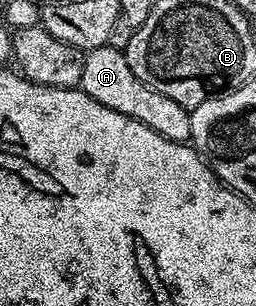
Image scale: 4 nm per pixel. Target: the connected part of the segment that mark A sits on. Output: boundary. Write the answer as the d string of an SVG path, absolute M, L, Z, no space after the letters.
M113 44L100 46L85 54L83 76L79 87L82 92L91 96L91 100L99 100L99 104L103 104L103 108L115 108L115 112L123 112L123 116L131 116L131 120L143 124L145 129L159 132L159 136L166 138L171 144L188 143L191 139L190 111L185 110L179 104L175 104L175 100L167 100L167 96L155 92L155 88L143 84L143 80L139 80L139 76L135 76L135 72L131 72L131 64L127 64L124 49L117 47L116 50L115 46Z

